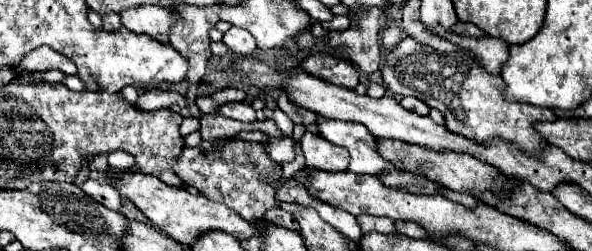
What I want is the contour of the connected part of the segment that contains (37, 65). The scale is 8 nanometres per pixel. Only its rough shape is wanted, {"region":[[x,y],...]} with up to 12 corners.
{"region":[[38,47],[22,59],[20,71],[58,69],[66,75],[78,73],[68,57]]}

